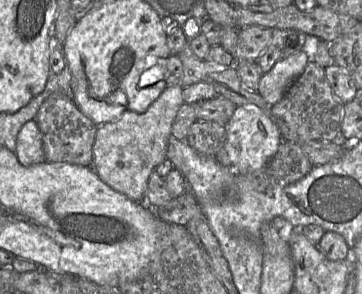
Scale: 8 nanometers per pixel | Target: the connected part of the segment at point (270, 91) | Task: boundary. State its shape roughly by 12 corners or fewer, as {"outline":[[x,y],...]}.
{"outline":[[302,50],[262,75],[257,93],[271,106],[303,73]]}

